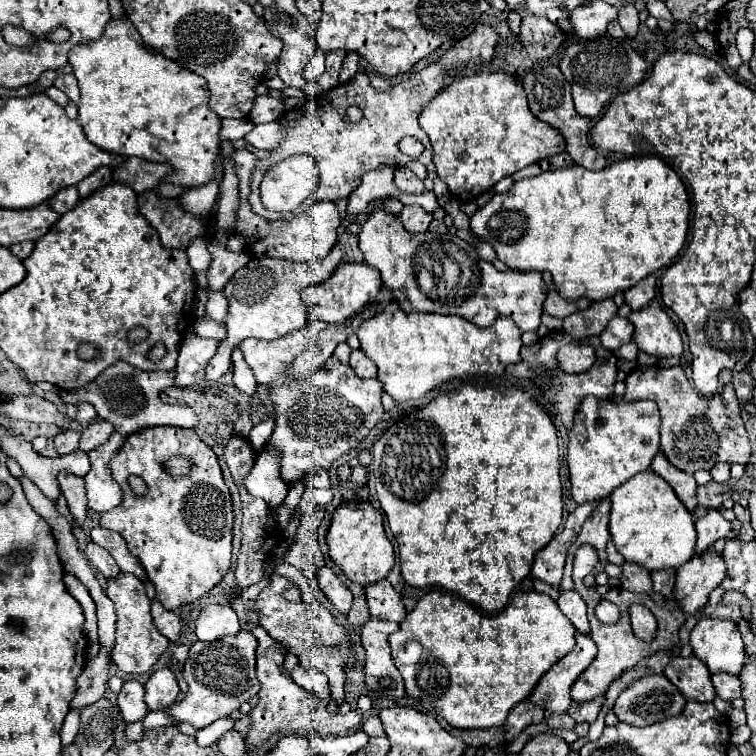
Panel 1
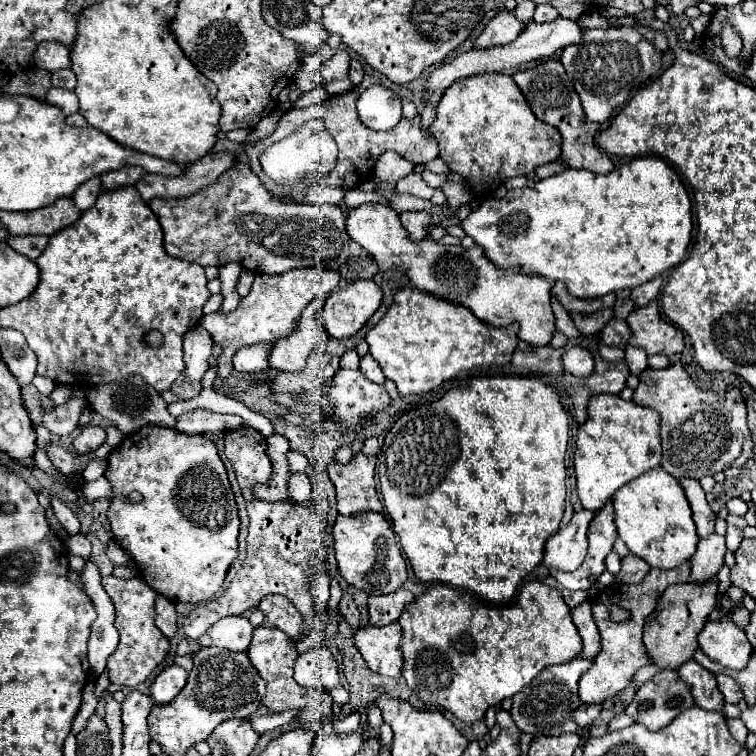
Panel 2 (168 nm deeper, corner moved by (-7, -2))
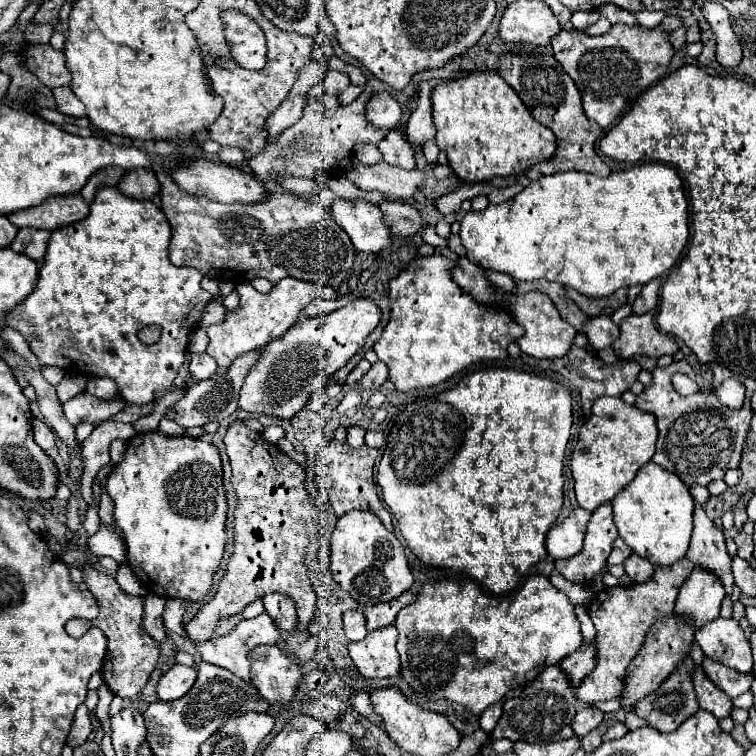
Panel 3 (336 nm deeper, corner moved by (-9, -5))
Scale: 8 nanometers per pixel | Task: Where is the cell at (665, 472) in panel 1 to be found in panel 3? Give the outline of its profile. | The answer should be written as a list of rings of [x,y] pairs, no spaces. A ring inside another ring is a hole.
[[[695,505],[695,529],[691,537],[689,551],[685,555],[693,561],[695,567],[709,569],[715,573],[717,579],[721,579],[725,593],[733,593],[733,573],[731,573],[731,557],[725,547],[723,529],[715,527],[711,519],[707,519],[703,505]]]

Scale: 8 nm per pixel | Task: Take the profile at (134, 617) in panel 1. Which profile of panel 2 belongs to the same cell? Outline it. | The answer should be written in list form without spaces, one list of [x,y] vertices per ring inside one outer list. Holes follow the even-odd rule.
[[[107,576],[101,582],[115,604],[115,628],[119,632],[119,646],[107,662],[109,680],[121,688],[133,688],[139,686],[165,660],[169,652],[169,640],[161,636],[161,630],[153,624],[153,600],[157,592],[153,592],[153,588],[149,588],[149,584],[145,584],[145,580],[141,578],[121,580],[115,576]]]

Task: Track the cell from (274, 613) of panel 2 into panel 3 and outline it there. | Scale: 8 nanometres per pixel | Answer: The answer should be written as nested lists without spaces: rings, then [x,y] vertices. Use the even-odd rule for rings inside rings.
[[[271,593],[263,597],[265,611],[273,617],[275,625],[281,631],[291,631],[297,625],[297,611],[295,611],[295,601],[289,595],[283,593]]]

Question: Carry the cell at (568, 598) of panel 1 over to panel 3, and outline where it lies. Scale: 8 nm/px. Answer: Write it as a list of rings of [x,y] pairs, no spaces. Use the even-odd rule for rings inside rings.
[[[583,645],[573,655],[565,657],[559,667],[567,671],[567,679],[571,679],[573,687],[579,687],[585,675],[589,675],[595,667],[595,645]]]

